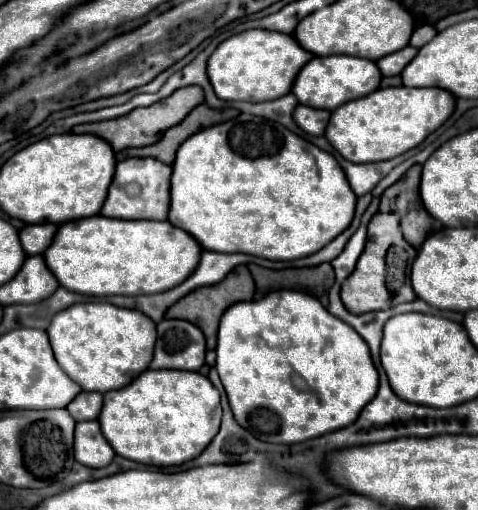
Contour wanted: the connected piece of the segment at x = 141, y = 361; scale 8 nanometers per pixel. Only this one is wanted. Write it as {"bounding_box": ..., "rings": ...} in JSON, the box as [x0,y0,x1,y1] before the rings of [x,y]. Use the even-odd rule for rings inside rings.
{"bounding_box":[48,303,156,393],"rings":[[[76,303],[52,317],[52,323],[48,327],[48,337],[56,361],[70,379],[74,379],[83,391],[106,393],[126,387],[142,371],[148,369],[156,343],[156,323],[136,309],[116,307],[112,303]]]}

